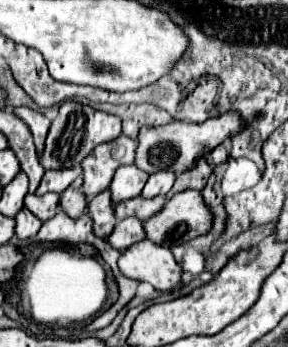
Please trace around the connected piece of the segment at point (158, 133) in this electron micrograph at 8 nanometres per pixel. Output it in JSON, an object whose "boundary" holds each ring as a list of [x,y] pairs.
{"boundary":[[[225,113],[201,125],[185,123],[185,121],[171,121],[161,127],[141,127],[139,139],[137,139],[137,151],[135,151],[135,165],[147,173],[157,173],[157,171],[183,173],[191,169],[203,153],[213,151],[213,147],[221,145],[227,137],[237,133],[241,125],[243,123],[237,113]]]}

